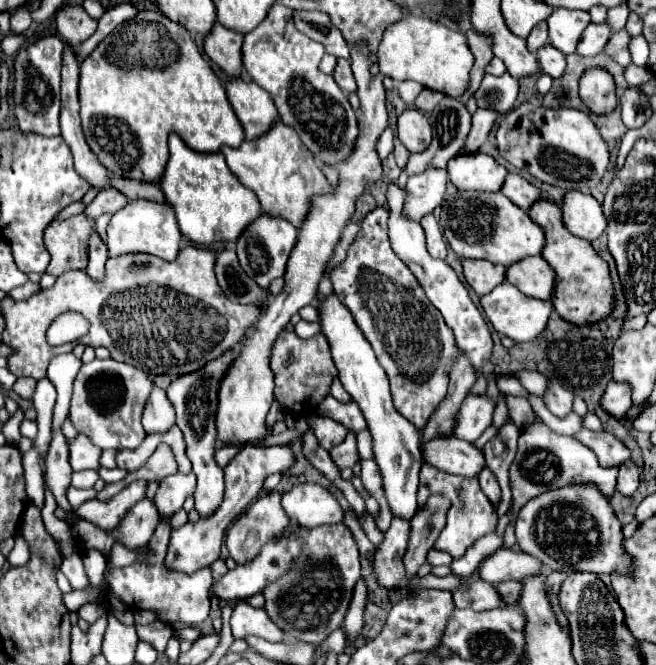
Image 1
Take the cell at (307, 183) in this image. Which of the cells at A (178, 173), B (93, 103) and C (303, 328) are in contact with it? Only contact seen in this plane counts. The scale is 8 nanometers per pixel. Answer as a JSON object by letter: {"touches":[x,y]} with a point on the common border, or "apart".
{"A":{"touches":[240,180]},"B":{"touches":[232,146]},"C":"apart"}

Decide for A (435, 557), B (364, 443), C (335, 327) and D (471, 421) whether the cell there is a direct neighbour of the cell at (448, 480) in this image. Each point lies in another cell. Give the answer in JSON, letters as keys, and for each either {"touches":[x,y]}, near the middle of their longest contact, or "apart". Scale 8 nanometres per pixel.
{"A":{"touches":[444,551]},"B":"apart","C":{"touches":[418,483]},"D":"apart"}

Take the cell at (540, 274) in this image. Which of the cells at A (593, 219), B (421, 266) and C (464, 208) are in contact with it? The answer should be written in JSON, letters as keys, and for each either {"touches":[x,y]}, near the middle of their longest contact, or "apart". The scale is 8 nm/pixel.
{"A":"apart","B":"apart","C":{"touches":[523,258]}}

